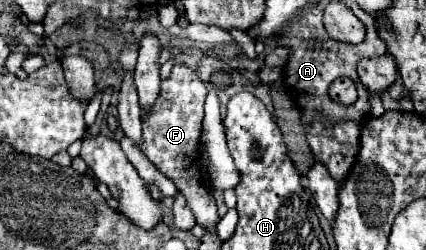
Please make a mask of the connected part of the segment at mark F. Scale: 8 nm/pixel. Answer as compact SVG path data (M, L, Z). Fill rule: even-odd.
M176 63L172 67L168 79L164 79L162 85L160 85L160 93L158 93L156 105L152 105L152 109L148 113L140 113L140 119L142 119L142 143L140 143L140 151L154 163L154 167L164 177L174 181L178 191L186 197L188 207L194 211L198 225L204 225L206 229L210 229L218 221L218 213L216 213L216 201L214 201L210 189L204 189L204 179L202 179L200 133L202 133L202 119L204 119L204 97L206 97L206 87L200 81L200 77L192 69L188 69L186 65Z

